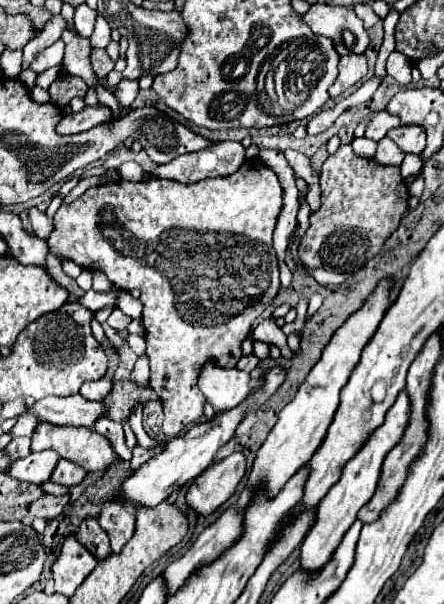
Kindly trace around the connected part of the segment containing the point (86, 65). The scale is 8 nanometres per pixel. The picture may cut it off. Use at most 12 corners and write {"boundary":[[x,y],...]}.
{"boundary":[[64,29],[64,67],[88,87],[102,83],[90,67],[90,41]]}

